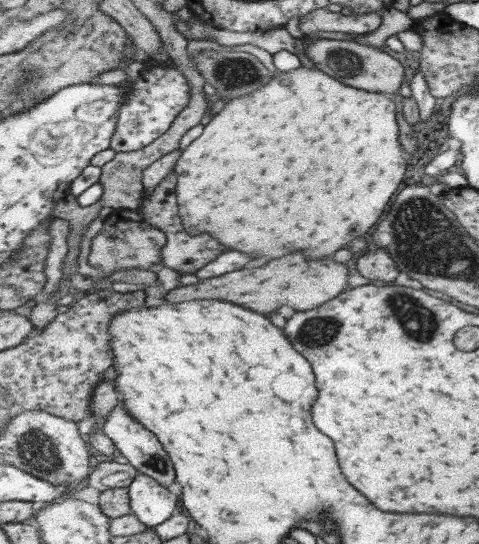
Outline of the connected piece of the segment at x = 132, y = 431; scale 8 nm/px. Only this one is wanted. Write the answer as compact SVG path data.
M119 401L119 404L114 407L114 411L111 411L101 425L102 430L110 436L117 446L119 454L124 456L139 472L155 478L166 487L176 481L175 468L173 468L173 462L171 462L167 450L163 448L163 444L159 442L159 438L152 430L143 426L127 412L125 404L120 404Z

